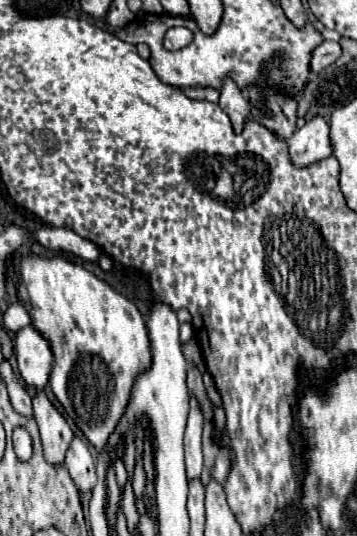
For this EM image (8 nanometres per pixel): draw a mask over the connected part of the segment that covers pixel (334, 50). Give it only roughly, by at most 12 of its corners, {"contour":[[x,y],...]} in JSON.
{"contour":[[323,40],[311,56],[317,74],[341,56],[335,40]]}

